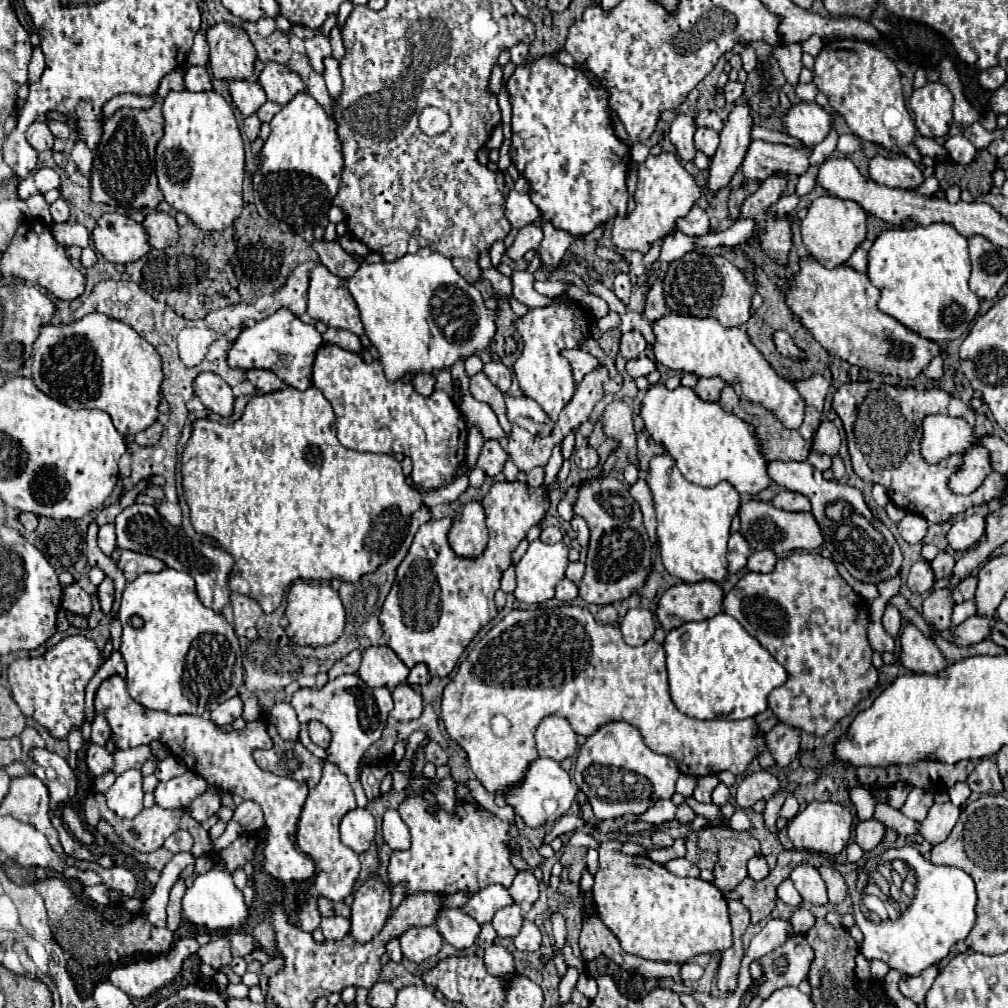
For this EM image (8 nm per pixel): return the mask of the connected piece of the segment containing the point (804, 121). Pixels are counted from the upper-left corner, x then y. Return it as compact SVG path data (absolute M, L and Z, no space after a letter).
M804 102L798 106L792 106L792 110L786 116L784 128L790 136L796 136L806 146L820 144L828 132L832 130L836 120L836 114L828 112L826 108L818 106L816 102Z

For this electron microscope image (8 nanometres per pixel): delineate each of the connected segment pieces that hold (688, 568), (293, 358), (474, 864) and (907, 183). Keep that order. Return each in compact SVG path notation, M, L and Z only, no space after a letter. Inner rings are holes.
M668 454L652 458L648 486L656 502L658 544L664 568L684 582L712 580L722 584L728 576L726 544L730 536L730 524L740 508L740 494L734 490L734 486L730 482L720 482L712 488L696 486L680 474Z
M280 308L272 316L248 328L242 328L242 332L228 350L228 366L242 370L252 370L252 368L272 370L282 380L286 380L288 386L306 390L312 386L312 358L316 356L316 350L320 346L322 346L322 336L312 324L304 324L290 310Z
M418 794L410 796L406 802L400 804L398 812L402 816L402 820L406 822L406 826L410 828L412 848L392 854L390 866L388 866L392 884L404 882L408 888L408 894L428 890L428 892L434 892L440 896L456 894L458 890L468 890L470 894L474 894L476 890L482 890L484 886L488 886L492 882L500 882L506 888L512 884L512 878L516 876L518 870L510 864L510 848L508 846L514 846L516 850L518 850L518 846L510 836L508 822L502 822L500 818L496 818L494 814L490 814L486 810L476 810L468 802L460 802L456 808L456 814L448 814L442 808L438 808L436 812L426 812L426 808L428 808L426 800L422 800Z
M876 154L868 162L868 174L870 180L874 180L876 184L890 186L890 188L904 188L904 190L916 188L918 184L924 182L922 170L904 154L892 158Z

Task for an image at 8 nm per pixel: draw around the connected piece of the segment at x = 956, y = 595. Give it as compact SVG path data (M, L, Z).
M968 576L952 590L952 604L962 604L966 600L972 600L974 592L976 592L976 576Z

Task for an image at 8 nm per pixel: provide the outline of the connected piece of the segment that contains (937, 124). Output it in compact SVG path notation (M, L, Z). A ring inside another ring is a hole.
M928 82L910 98L916 128L926 138L942 138L952 124L952 94L940 82Z

